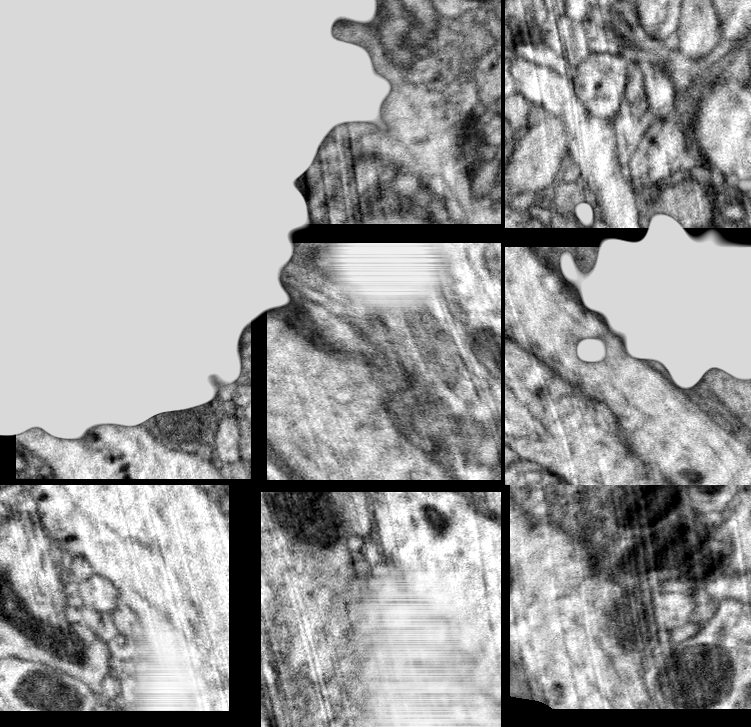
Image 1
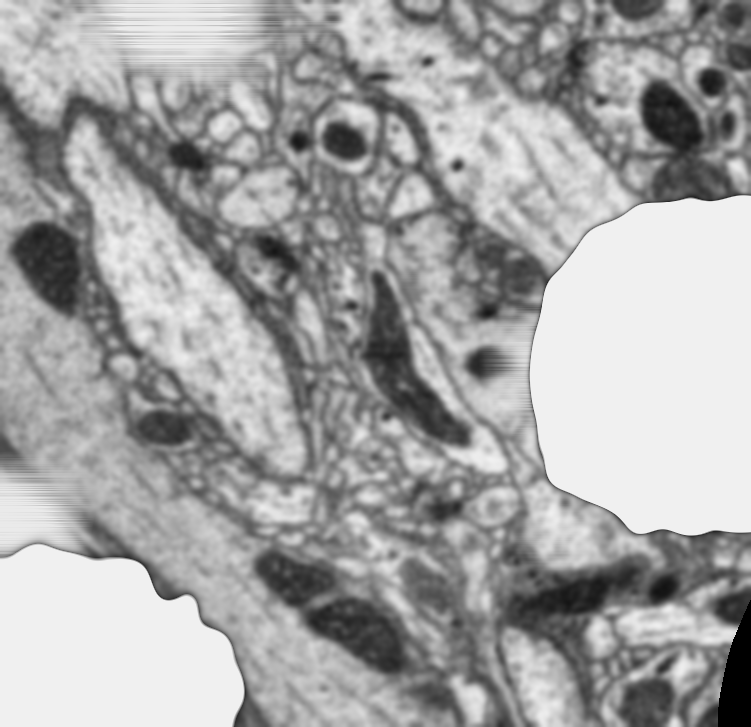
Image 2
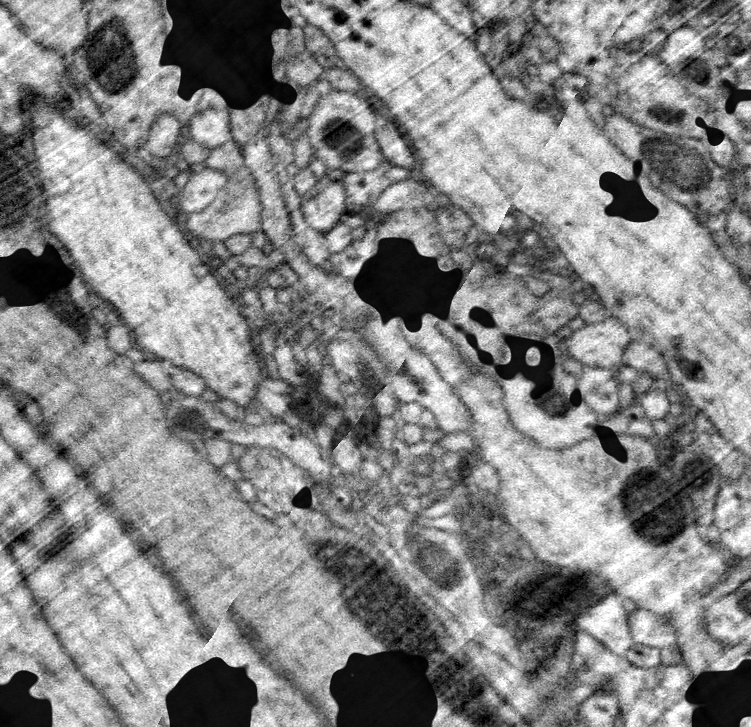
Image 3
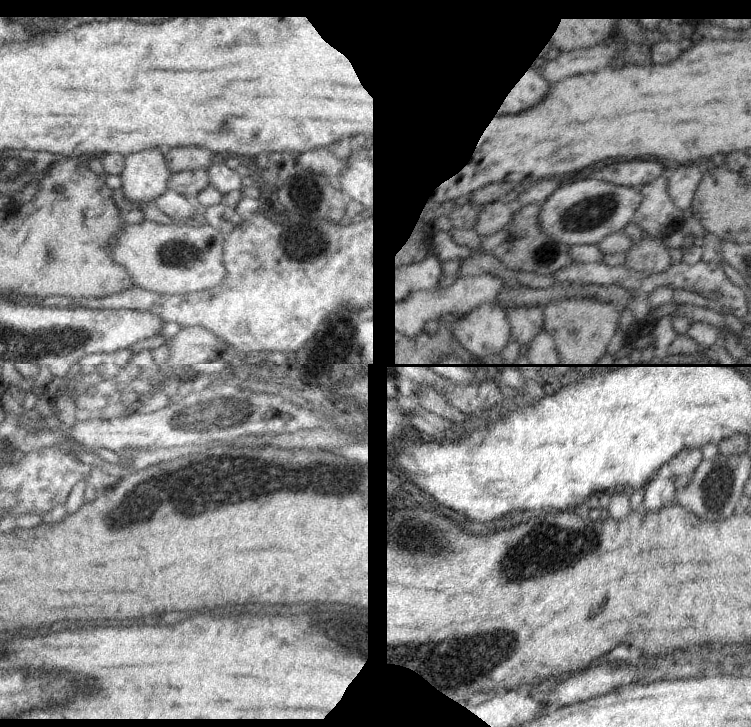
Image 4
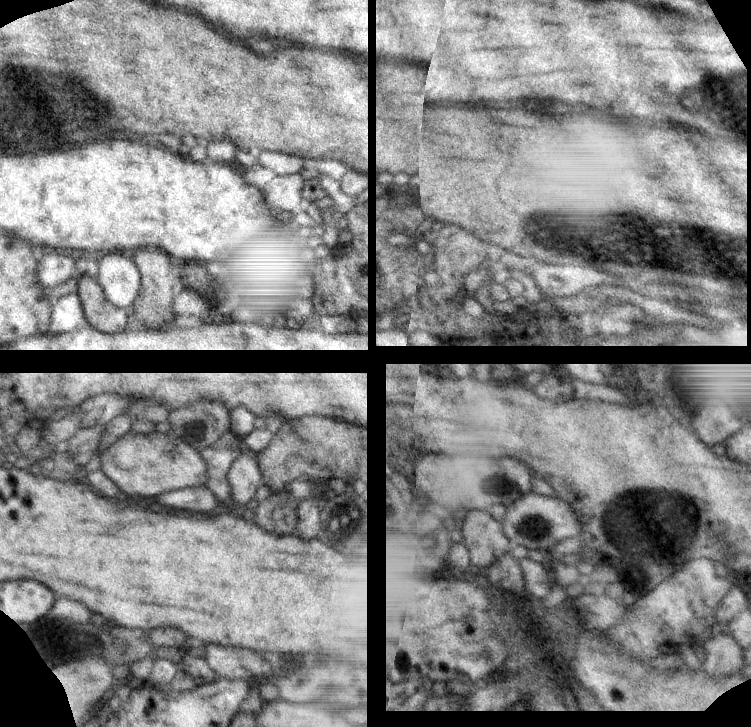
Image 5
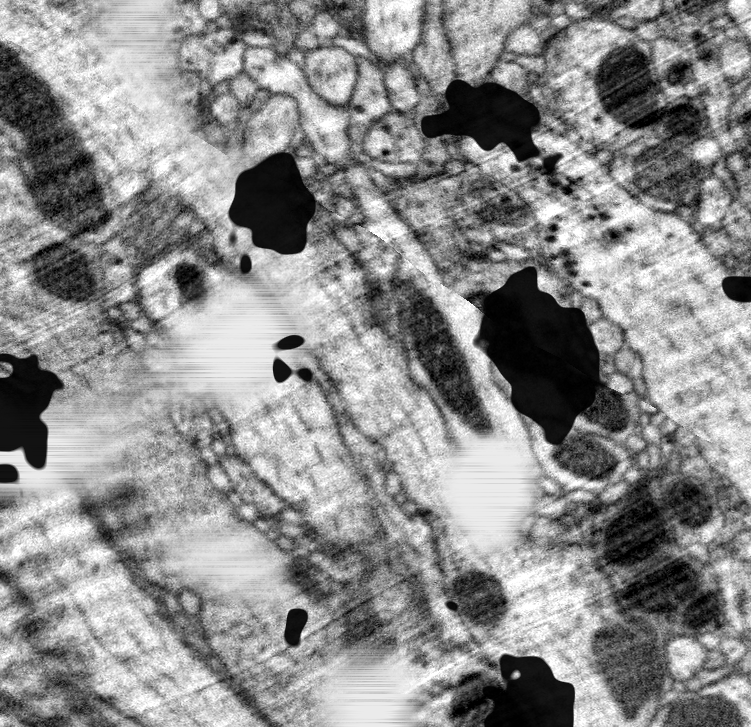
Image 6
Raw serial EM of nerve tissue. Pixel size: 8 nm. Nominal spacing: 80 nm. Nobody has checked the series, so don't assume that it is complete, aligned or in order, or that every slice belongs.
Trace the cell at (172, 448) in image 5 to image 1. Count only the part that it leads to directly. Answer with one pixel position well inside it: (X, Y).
(600, 82)

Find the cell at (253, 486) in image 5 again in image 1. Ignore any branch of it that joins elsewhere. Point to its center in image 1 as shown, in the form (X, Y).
(662, 150)

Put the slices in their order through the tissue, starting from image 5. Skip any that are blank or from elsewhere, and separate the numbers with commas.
5, 3, 4, 2, 1, 6

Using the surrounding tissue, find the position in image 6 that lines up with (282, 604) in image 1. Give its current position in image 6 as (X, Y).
(46, 341)

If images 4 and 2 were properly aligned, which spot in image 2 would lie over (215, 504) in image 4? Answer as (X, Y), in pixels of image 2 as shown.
(341, 643)

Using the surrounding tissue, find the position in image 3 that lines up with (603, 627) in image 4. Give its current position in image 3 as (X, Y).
(30, 376)

